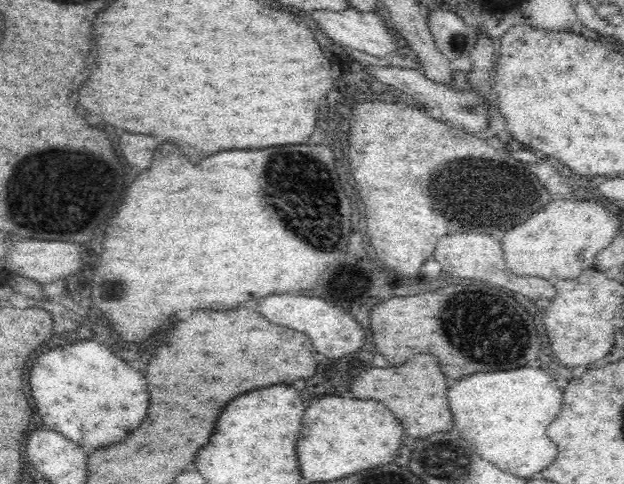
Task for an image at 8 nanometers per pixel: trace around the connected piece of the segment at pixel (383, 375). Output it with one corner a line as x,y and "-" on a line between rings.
415,354
401,366
369,368
351,380
351,392
355,398
375,398
383,402
403,424
405,434
413,440
425,438
435,432
449,432
453,416
447,406
447,378
443,376
439,362
431,354

